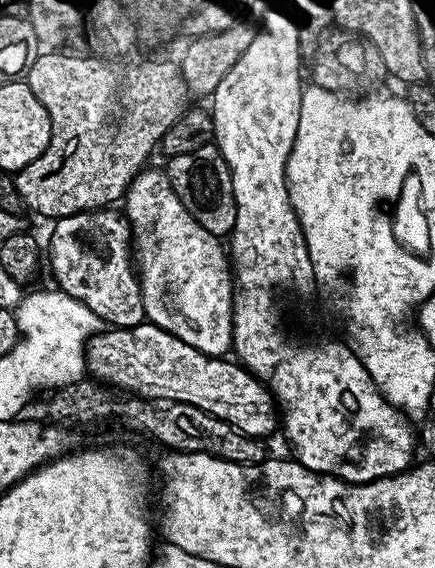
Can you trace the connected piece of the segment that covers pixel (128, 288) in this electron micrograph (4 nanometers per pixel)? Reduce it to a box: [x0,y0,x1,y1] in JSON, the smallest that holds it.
[46,208,145,329]

